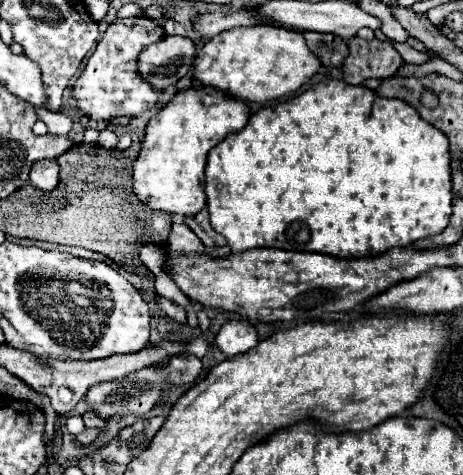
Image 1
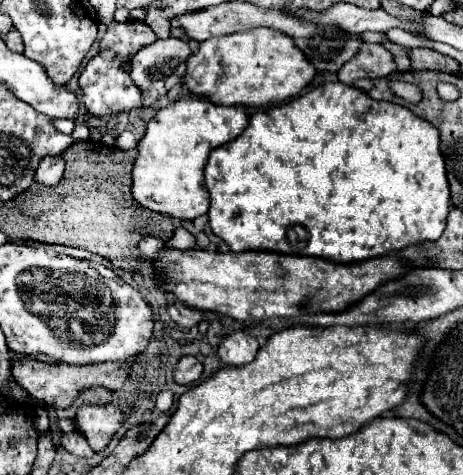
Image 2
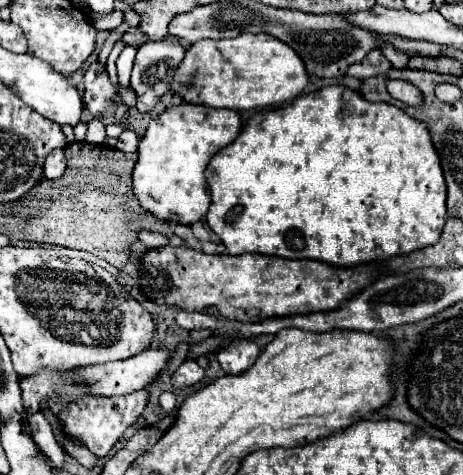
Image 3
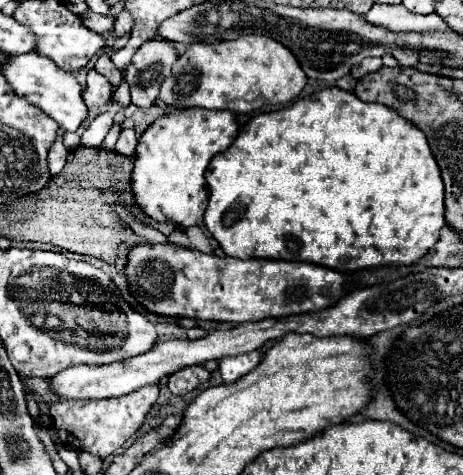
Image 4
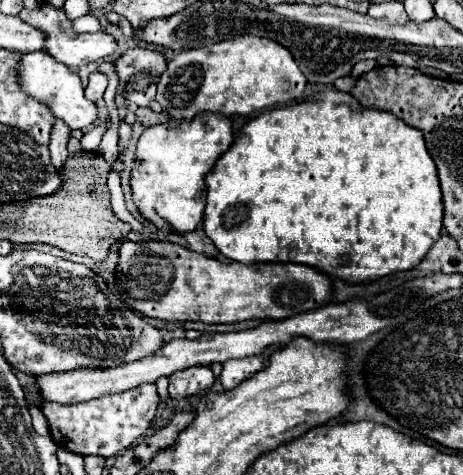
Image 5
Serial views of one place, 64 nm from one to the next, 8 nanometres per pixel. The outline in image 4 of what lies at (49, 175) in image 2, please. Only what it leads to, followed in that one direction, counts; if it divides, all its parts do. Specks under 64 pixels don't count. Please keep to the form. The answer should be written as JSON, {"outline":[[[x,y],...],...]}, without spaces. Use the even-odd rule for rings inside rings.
{"outline":[[[62,136],[56,140],[56,144],[50,148],[50,152],[48,152],[48,170],[50,170],[50,174],[52,176],[56,176],[56,174],[60,174],[62,172],[62,168],[64,168],[64,164],[66,164],[66,154],[68,154],[68,150],[66,150],[66,146],[62,144]]]}

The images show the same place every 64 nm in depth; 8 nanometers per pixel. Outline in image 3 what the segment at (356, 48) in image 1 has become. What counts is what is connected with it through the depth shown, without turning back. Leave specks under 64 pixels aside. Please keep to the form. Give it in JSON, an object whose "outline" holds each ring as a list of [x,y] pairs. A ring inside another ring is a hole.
{"outline":[[[374,48],[366,54],[366,58],[362,62],[356,62],[356,64],[348,66],[344,76],[366,80],[366,78],[378,76],[378,74],[386,74],[390,68],[392,68],[392,64],[386,60],[386,56],[378,48]]]}

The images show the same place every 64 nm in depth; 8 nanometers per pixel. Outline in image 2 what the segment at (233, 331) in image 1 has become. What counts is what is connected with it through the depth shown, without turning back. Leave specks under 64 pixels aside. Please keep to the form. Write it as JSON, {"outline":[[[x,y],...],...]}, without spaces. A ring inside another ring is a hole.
{"outline":[[[236,330],[220,340],[218,356],[228,366],[242,366],[254,360],[256,350],[258,350],[258,340],[246,330]]]}

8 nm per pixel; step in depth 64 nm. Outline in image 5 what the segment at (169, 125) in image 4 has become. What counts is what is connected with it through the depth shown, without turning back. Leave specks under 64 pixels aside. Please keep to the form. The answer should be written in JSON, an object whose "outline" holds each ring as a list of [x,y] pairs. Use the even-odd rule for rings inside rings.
{"outline":[[[200,112],[192,120],[168,120],[150,126],[138,140],[136,160],[132,166],[132,194],[140,214],[154,226],[172,228],[174,232],[196,230],[204,216],[206,184],[204,176],[214,160],[224,154],[234,140],[228,116]]]}

